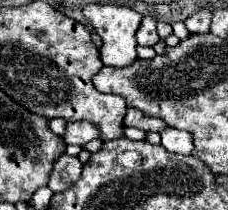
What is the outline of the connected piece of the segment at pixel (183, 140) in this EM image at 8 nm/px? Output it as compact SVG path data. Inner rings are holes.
M166 128L164 132L160 132L160 136L162 136L162 146L172 154L186 154L188 156L194 150L194 142L188 132L182 132L176 128Z

